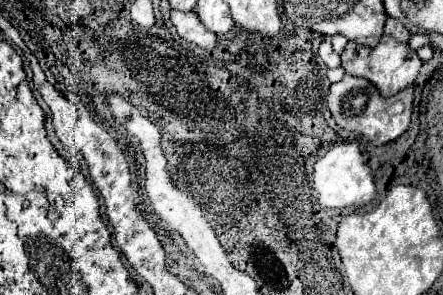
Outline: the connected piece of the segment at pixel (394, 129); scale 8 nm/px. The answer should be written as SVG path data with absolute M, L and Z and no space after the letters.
M343 75L343 79L339 83L331 85L327 103L329 103L329 111L339 127L365 135L373 145L383 145L383 143L389 143L389 141L397 139L399 135L403 135L405 129L409 127L411 107L413 107L413 85L405 87L403 91L399 91L393 97L383 97L379 93L379 89L373 83L369 83L367 79Z

